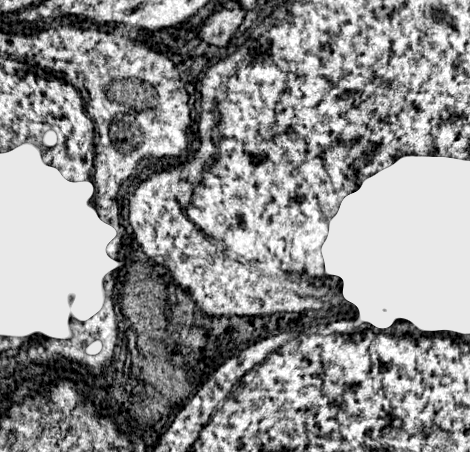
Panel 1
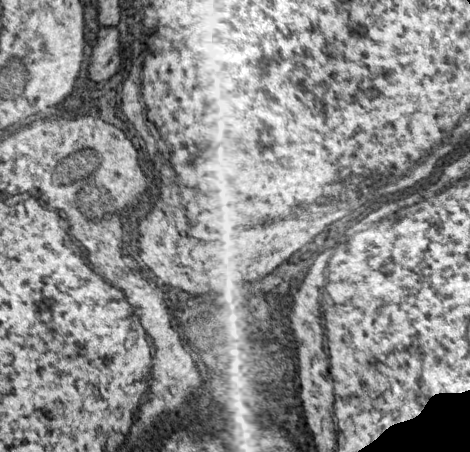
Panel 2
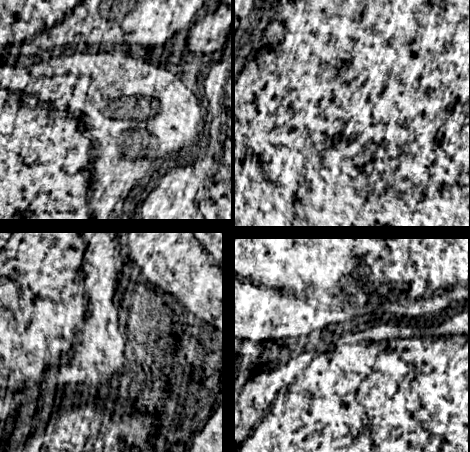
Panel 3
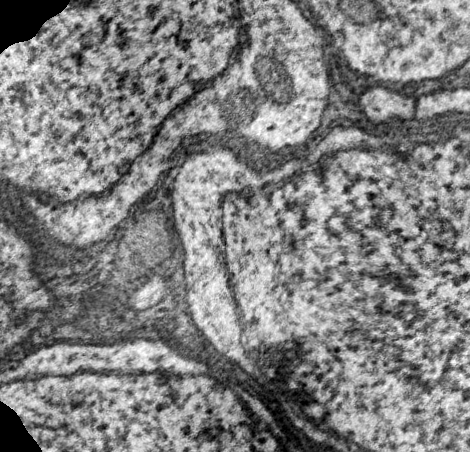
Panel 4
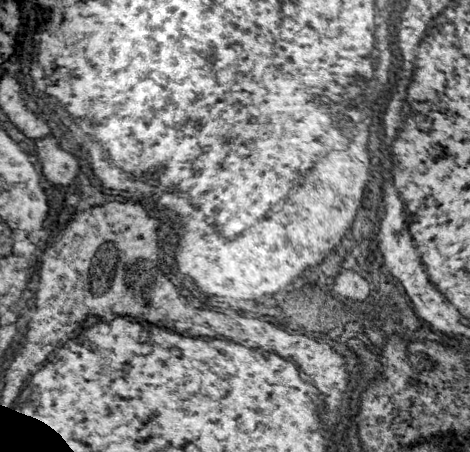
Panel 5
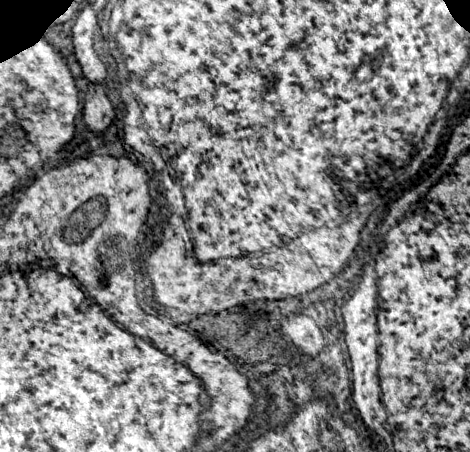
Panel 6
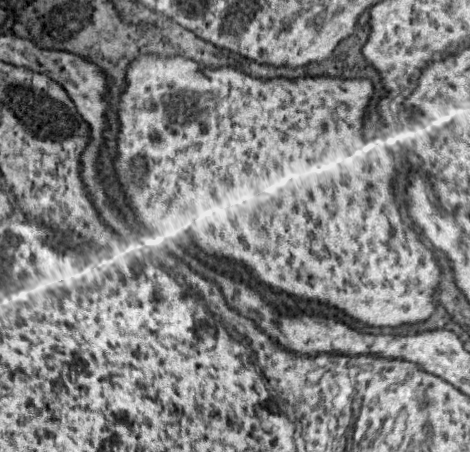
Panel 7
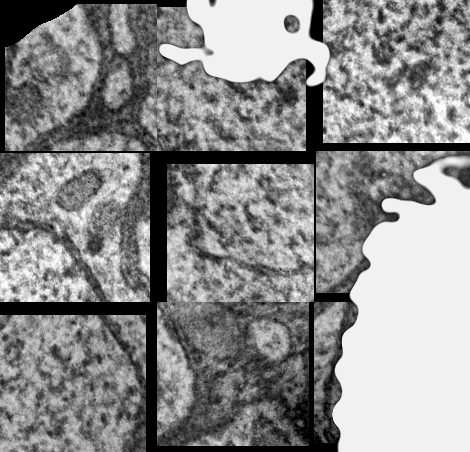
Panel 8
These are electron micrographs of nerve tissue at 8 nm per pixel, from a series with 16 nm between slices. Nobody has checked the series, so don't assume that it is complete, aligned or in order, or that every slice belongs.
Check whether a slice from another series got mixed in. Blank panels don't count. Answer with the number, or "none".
7

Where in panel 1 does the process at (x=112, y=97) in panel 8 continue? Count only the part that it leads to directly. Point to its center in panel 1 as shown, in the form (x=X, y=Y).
(x=215, y=32)

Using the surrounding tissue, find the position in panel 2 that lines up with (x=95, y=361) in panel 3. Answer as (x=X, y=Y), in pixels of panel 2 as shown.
(x=168, y=387)

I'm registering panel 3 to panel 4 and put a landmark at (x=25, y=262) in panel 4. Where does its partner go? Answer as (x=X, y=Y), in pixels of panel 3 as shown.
(x=104, y=415)

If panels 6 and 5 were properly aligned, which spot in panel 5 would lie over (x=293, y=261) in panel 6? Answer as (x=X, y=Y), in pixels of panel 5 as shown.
(x=318, y=200)

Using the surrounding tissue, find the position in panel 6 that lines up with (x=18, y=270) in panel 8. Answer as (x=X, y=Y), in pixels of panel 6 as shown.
(x=26, y=314)

